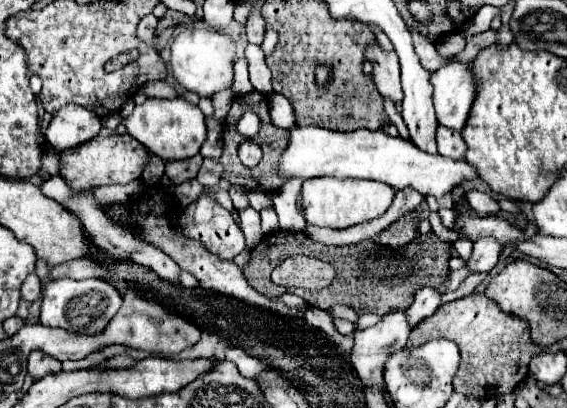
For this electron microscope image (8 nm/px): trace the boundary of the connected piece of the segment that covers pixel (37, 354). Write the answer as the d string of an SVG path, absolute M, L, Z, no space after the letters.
M31 351L27 369L33 379L43 379L49 373L59 373L61 363L57 359L51 359L49 355L43 355L43 351Z

